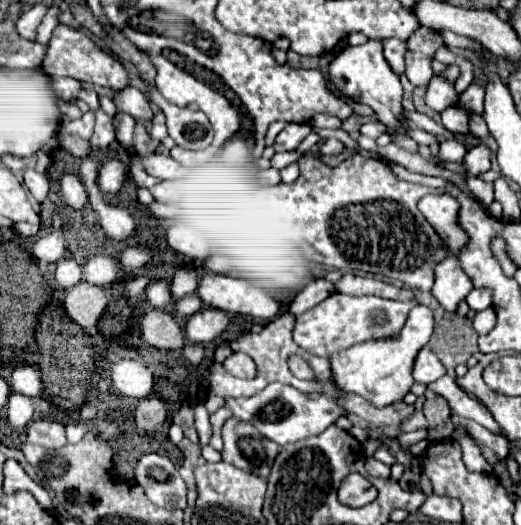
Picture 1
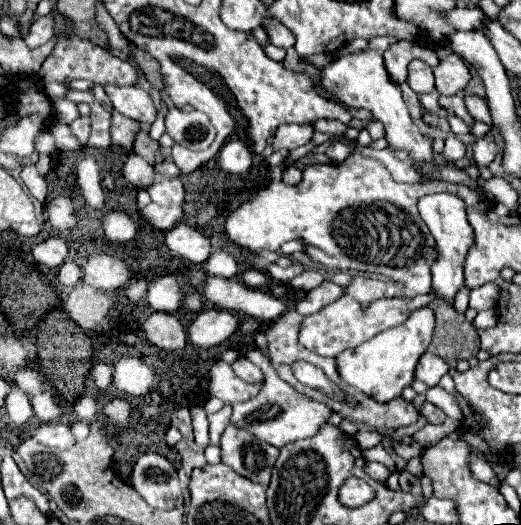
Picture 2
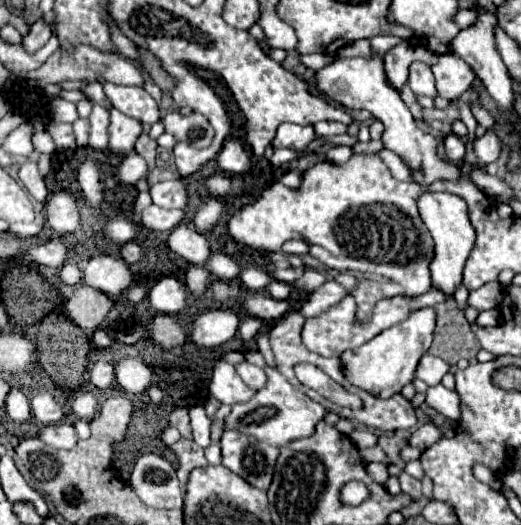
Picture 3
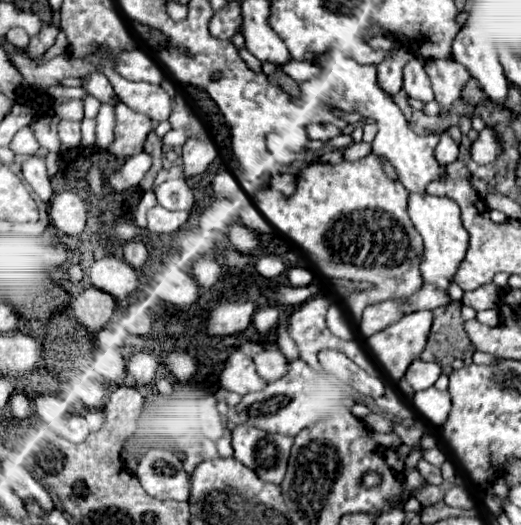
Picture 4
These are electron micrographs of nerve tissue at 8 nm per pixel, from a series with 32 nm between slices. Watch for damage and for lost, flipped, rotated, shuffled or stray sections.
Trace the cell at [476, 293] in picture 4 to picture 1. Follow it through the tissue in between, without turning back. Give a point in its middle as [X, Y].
[480, 300]

